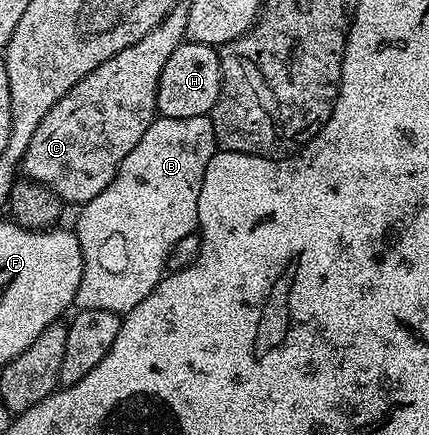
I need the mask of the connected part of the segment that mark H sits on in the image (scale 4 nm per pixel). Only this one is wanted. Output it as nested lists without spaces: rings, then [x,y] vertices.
[[[187,39],[180,47],[176,47],[176,51],[172,51],[168,63],[164,63],[164,71],[160,71],[160,83],[156,91],[158,113],[172,119],[205,117],[213,114],[221,93],[222,60],[218,57],[218,49]]]

